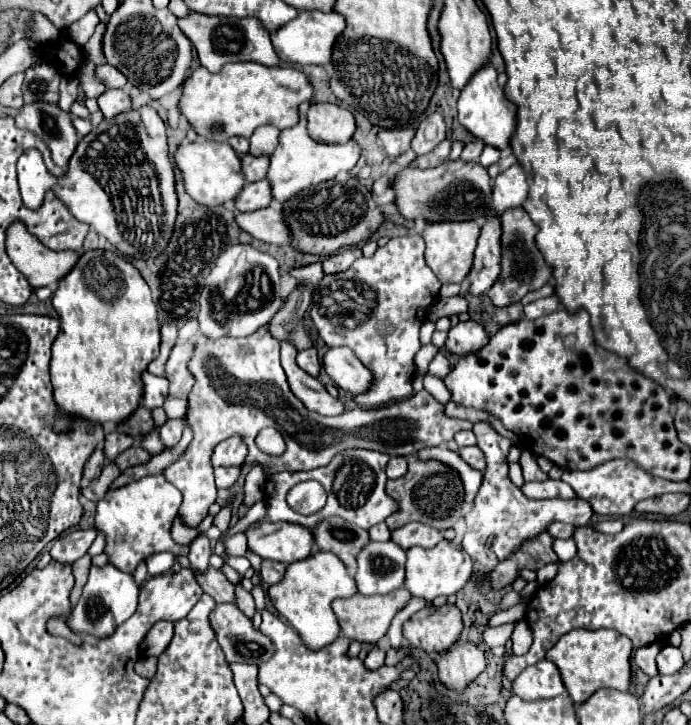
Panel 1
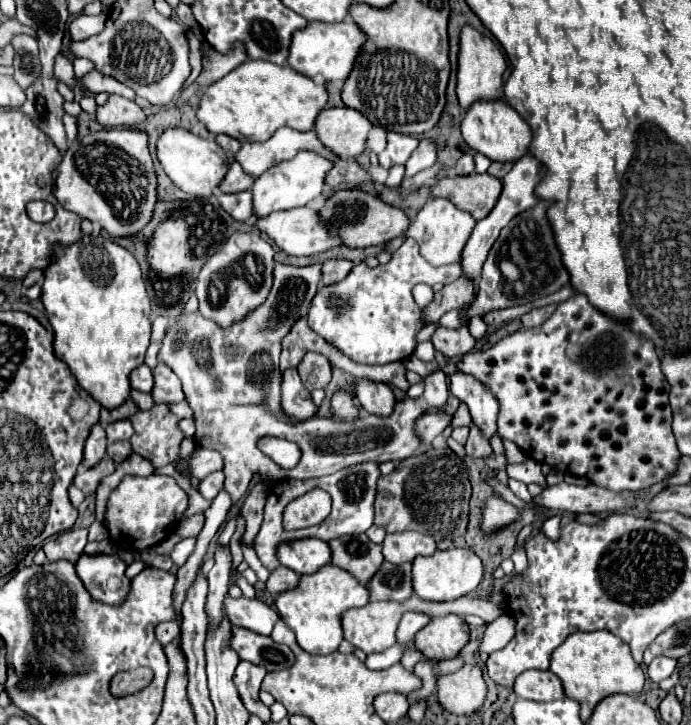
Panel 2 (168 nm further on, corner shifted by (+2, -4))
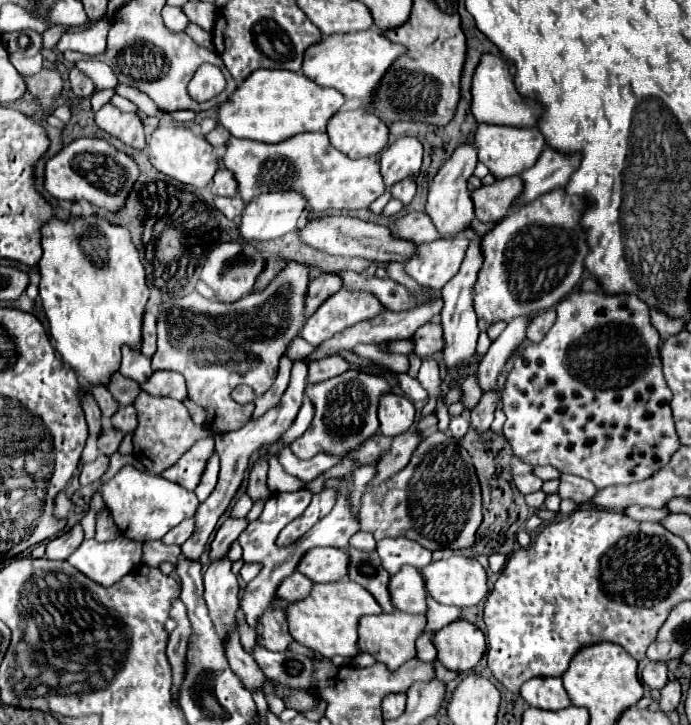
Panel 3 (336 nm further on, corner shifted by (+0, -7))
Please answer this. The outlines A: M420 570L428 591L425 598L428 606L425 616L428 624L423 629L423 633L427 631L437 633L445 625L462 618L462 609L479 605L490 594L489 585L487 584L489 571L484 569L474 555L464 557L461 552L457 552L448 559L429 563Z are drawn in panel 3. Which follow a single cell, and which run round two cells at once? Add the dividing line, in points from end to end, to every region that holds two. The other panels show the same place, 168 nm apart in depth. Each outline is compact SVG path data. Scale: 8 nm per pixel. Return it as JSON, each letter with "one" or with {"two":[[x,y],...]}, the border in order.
{"A":{"two":[[428,595],[442,604],[457,606],[461,610]]}}

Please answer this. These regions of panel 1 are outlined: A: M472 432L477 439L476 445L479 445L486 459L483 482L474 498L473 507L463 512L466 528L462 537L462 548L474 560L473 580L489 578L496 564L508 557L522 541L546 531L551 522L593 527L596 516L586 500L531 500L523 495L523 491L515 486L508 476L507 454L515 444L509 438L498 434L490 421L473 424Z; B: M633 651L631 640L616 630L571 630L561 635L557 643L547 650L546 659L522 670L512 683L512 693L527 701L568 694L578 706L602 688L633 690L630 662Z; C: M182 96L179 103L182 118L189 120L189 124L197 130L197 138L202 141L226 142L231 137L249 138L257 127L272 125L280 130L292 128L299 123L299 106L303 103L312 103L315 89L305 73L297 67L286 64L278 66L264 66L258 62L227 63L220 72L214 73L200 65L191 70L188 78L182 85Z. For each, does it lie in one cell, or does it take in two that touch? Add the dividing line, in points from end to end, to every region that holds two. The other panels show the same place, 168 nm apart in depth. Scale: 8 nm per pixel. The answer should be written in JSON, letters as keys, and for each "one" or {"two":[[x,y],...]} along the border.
{"A":"one","B":{"two":[[546,659],[558,669],[562,684],[567,693]]},"C":"one"}

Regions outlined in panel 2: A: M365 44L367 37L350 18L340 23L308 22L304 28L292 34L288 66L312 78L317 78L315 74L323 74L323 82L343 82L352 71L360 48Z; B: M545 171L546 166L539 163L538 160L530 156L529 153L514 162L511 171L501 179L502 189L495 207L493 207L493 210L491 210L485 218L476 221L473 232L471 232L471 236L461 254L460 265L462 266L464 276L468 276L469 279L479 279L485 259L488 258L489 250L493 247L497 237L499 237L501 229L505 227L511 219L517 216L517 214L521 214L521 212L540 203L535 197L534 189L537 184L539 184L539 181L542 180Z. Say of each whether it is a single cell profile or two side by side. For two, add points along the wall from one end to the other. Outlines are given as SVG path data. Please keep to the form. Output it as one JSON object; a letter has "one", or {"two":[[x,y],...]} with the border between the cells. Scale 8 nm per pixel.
{"A":"one","B":"one"}

